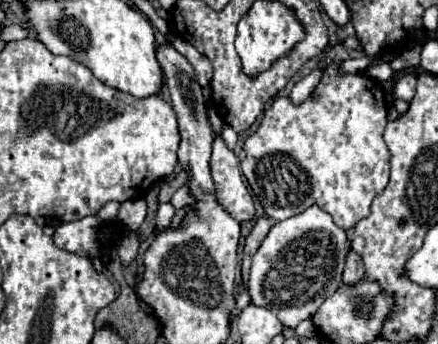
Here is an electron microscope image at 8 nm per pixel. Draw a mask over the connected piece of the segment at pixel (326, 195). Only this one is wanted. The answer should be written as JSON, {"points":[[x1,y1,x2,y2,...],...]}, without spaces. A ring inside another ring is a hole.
{"points":[[338,63,324,67,320,83,300,105,294,105,290,97,276,97,264,111,260,125,244,141,238,155,242,171,266,215,274,221,282,221,316,203,320,209,330,213,334,223,342,229,352,229,360,219,368,217,372,199,388,185,390,153,382,139,386,113,382,85,364,73,340,73]]}

